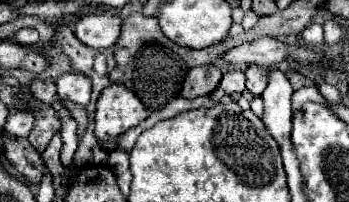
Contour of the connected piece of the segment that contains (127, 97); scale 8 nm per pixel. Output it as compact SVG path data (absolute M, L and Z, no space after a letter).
M124 85L106 87L96 103L96 137L104 151L114 151L120 135L136 127L146 117L146 107L130 89Z

